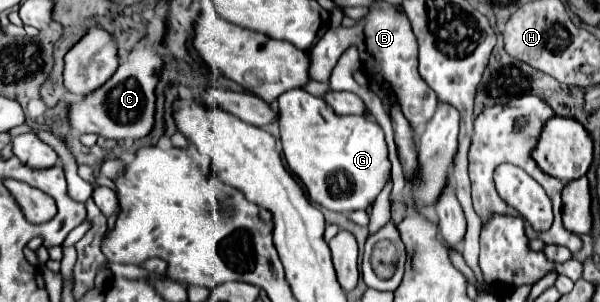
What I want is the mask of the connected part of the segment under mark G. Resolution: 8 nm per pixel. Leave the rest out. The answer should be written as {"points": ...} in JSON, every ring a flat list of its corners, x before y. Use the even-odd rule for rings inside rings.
{"points":[[300,88,278,96,278,124,282,154,288,168,302,180,312,202,334,210,366,210,390,174,388,148,382,128,364,116,338,116,322,98]]}

